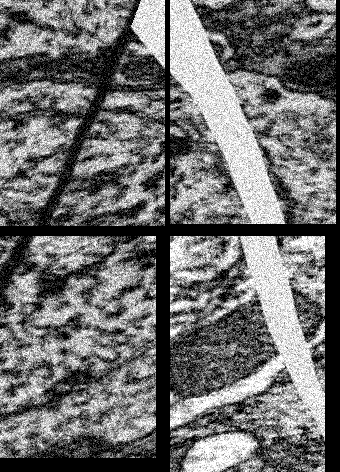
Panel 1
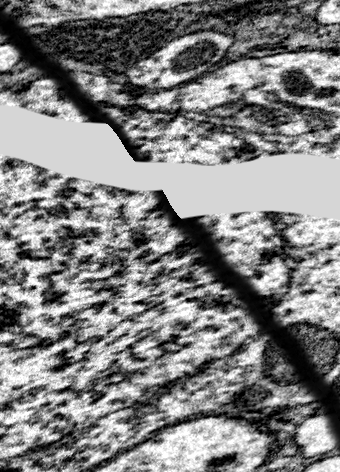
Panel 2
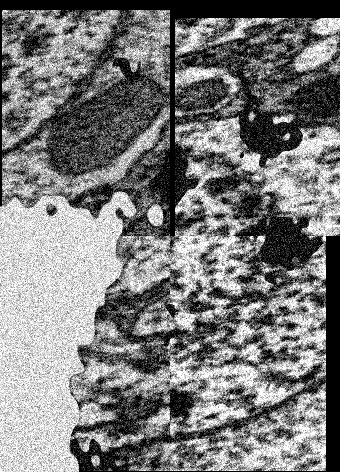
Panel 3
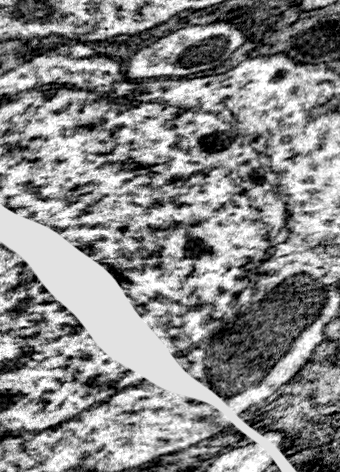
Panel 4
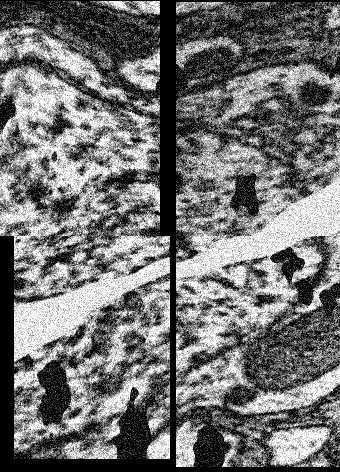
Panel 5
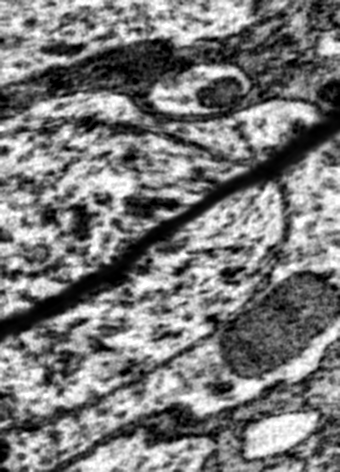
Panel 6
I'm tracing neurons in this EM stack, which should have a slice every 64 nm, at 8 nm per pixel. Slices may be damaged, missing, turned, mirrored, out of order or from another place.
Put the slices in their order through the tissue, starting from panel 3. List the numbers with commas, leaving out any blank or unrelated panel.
3, 4, 1, 6, 5, 2

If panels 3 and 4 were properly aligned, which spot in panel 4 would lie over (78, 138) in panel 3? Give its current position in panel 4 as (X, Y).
(230, 358)

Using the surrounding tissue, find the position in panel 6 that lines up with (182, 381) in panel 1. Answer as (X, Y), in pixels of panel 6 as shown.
(231, 363)

